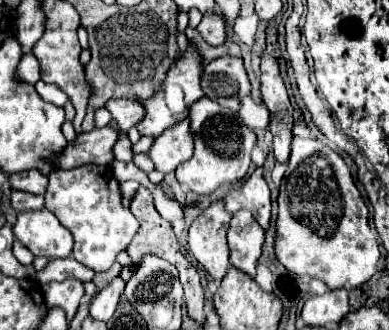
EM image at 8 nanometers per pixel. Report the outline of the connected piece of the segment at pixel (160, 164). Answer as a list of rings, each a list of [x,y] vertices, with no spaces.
[[[189,118],[177,122],[161,136],[155,138],[149,156],[155,168],[161,172],[173,172],[181,162],[187,162],[193,154],[193,134],[189,134]]]

